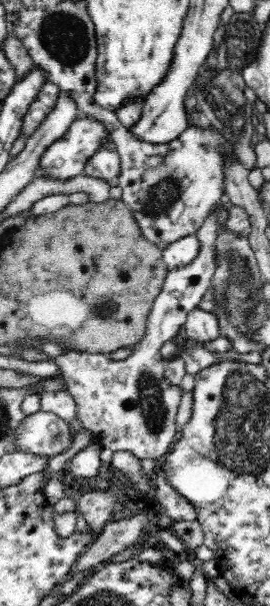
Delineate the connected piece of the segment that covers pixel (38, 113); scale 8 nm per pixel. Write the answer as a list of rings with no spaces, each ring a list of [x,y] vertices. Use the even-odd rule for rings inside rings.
[[[47,82],[41,86],[35,101],[29,105],[28,113],[24,118],[23,134],[25,137],[29,137],[53,112],[57,101],[59,101],[59,95],[61,95],[61,89],[54,83]]]

